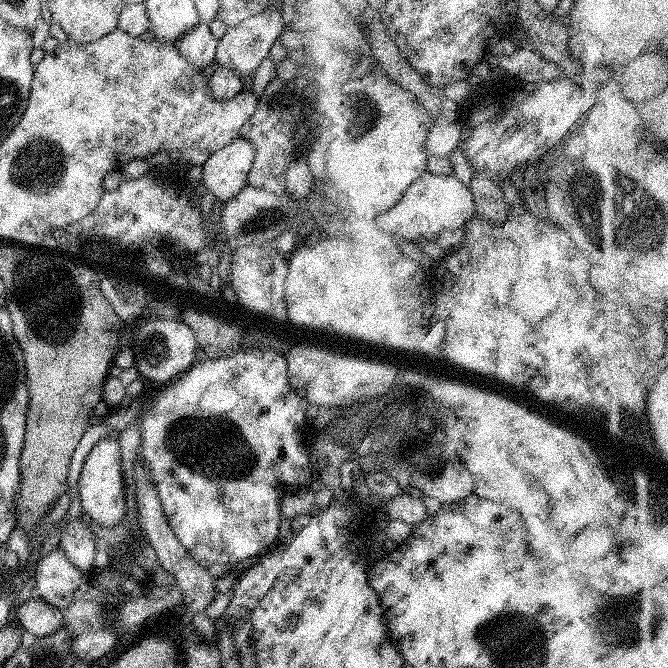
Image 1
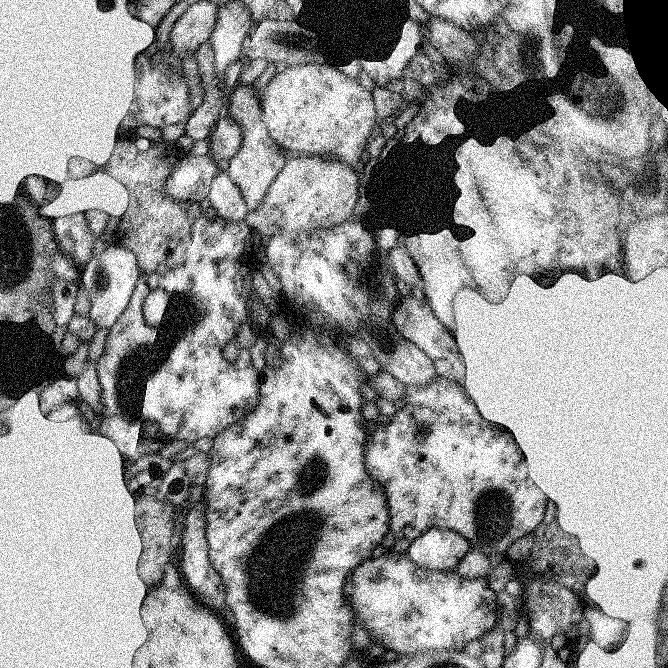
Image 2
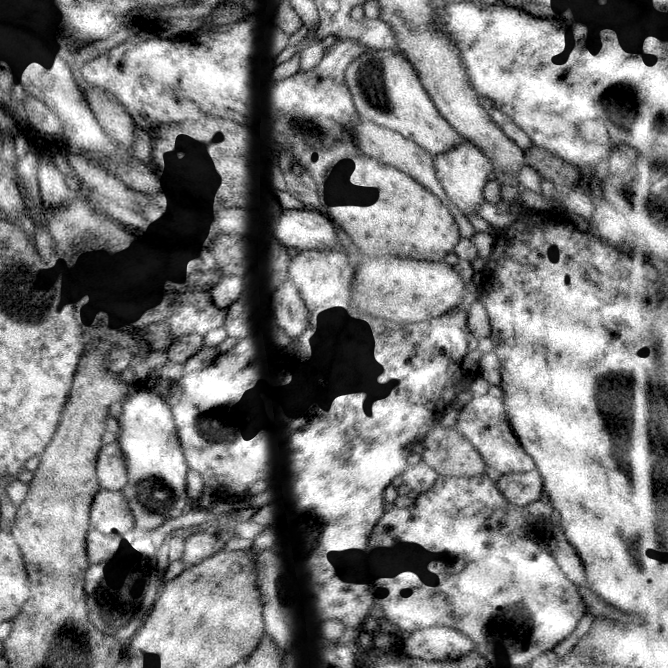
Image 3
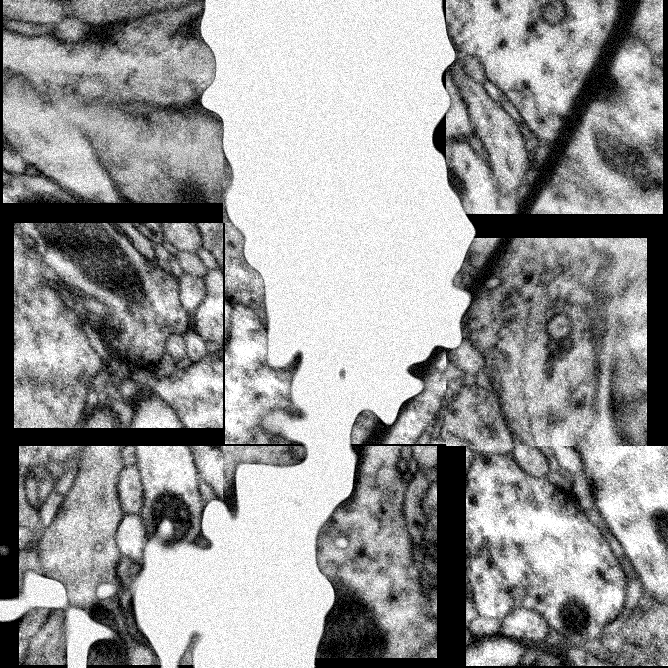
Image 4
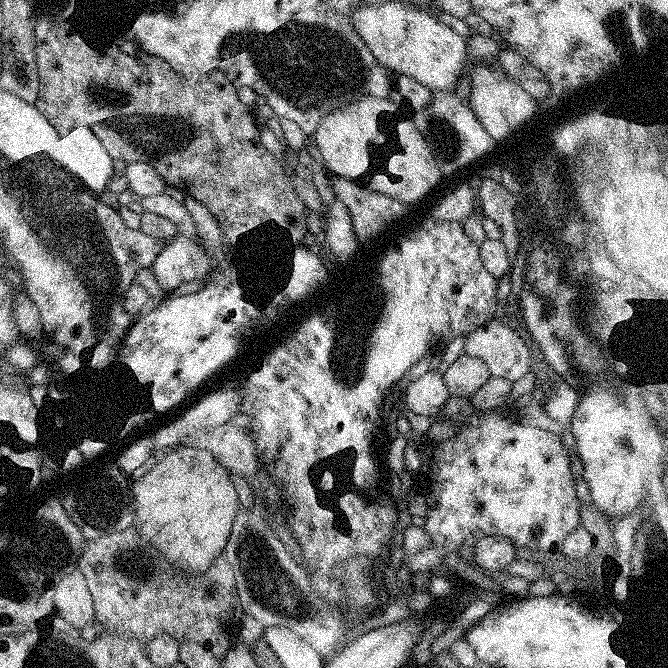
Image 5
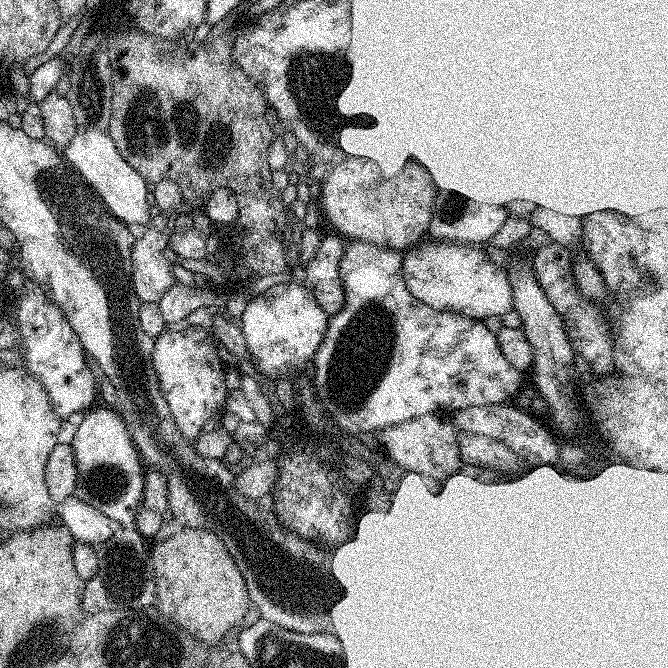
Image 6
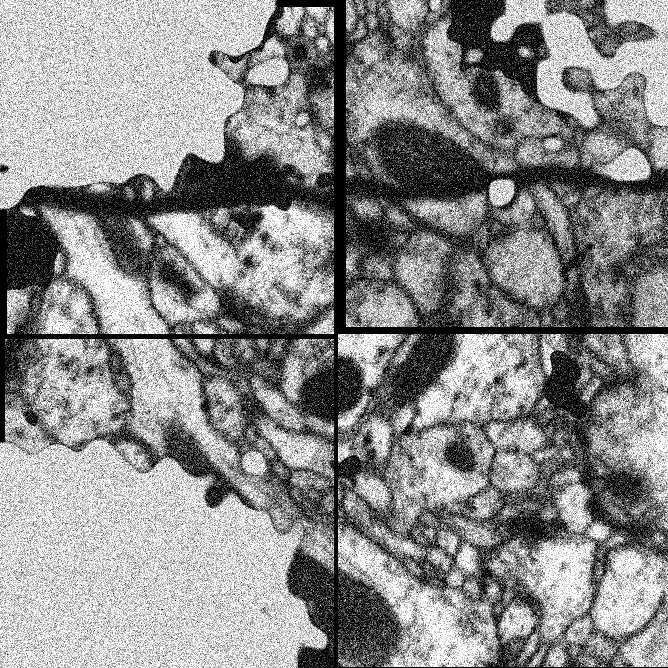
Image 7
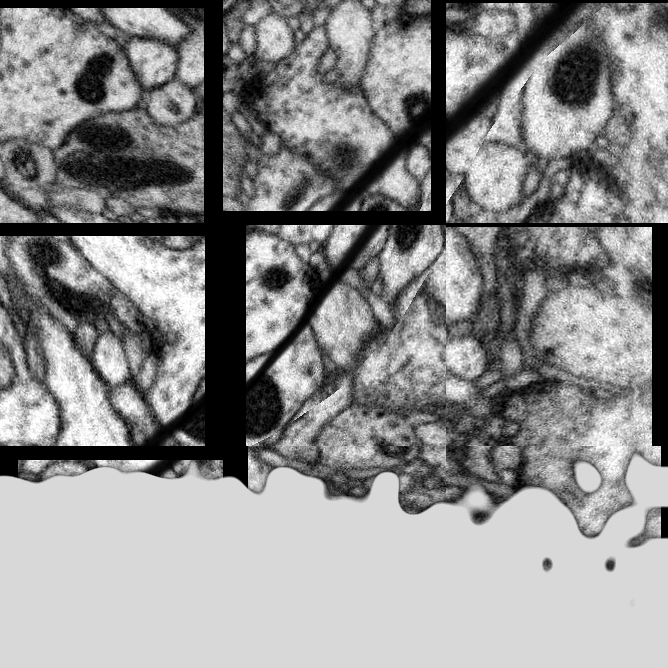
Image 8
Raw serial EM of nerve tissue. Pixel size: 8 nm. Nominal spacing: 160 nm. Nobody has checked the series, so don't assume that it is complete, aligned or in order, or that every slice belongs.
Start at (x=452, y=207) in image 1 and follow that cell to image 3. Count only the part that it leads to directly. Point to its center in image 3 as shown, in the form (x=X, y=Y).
(x=462, y=171)

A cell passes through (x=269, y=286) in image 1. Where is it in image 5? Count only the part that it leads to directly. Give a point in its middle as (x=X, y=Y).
(x=340, y=232)

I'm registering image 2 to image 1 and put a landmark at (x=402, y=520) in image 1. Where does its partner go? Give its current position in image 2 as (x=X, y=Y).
(x=369, y=391)

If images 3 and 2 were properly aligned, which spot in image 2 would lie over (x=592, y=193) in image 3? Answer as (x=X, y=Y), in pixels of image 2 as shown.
(x=503, y=81)

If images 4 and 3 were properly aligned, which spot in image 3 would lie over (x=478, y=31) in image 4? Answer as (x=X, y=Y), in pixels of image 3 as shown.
(x=487, y=68)

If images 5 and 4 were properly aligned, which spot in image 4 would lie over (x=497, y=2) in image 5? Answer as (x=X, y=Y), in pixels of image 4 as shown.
(x=507, y=74)

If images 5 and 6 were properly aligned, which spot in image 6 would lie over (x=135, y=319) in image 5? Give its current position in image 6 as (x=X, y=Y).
(x=151, y=334)

